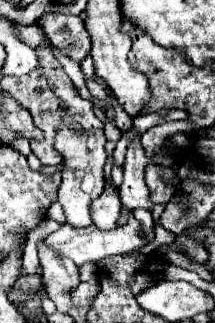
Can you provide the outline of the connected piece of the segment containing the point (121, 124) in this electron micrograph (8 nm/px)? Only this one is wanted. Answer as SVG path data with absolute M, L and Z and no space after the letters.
M104 86L104 88L106 88L106 92L108 92L108 96L110 96L110 104L112 104L112 110L114 110L114 120L116 120L116 126L120 128L120 132L126 134L126 132L134 130L132 118L128 118L128 114L124 114L124 112L120 110L120 106L116 106L116 98L112 98L112 92L108 90L108 86Z

